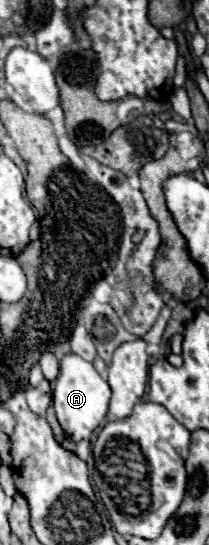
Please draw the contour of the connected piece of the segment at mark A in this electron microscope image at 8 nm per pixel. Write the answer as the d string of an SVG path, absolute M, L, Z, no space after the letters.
M67 354L60 361L59 376L55 382L55 390L53 390L53 404L55 404L55 412L57 412L57 420L63 428L63 432L73 440L89 440L93 430L103 422L105 414L107 414L107 406L109 406L109 398L111 398L111 388L109 384L97 374L97 370L93 368L91 362L83 360L77 354Z

